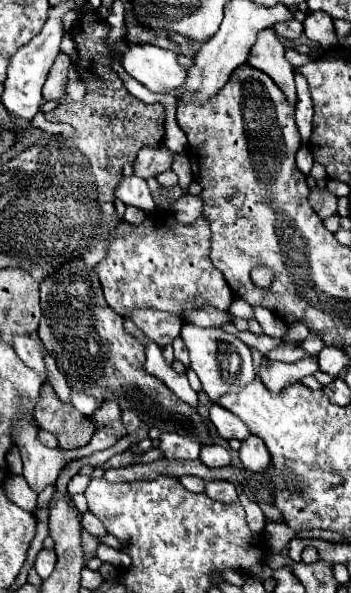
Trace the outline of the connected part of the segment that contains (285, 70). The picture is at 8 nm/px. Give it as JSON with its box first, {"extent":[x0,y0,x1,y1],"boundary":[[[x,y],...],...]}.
{"extent":[248,29,296,105],"boundary":[[[272,29],[260,31],[258,39],[250,51],[248,65],[264,71],[272,77],[272,81],[282,89],[290,105],[296,105],[296,83],[294,83],[294,67],[284,57],[284,45],[278,41]]]}

